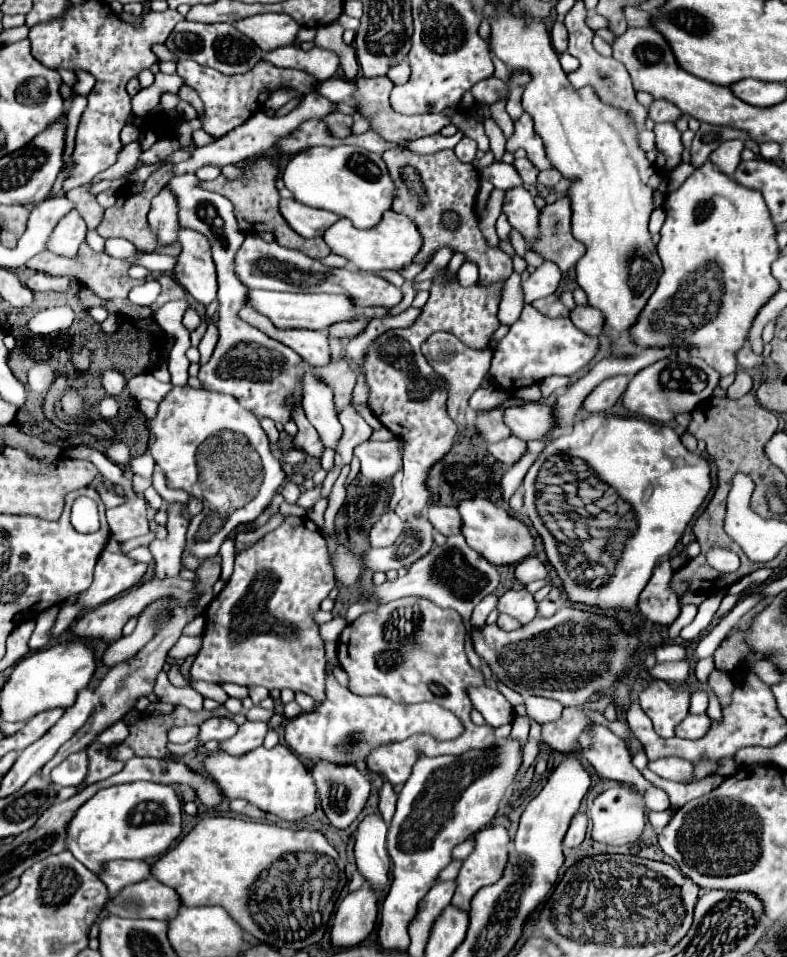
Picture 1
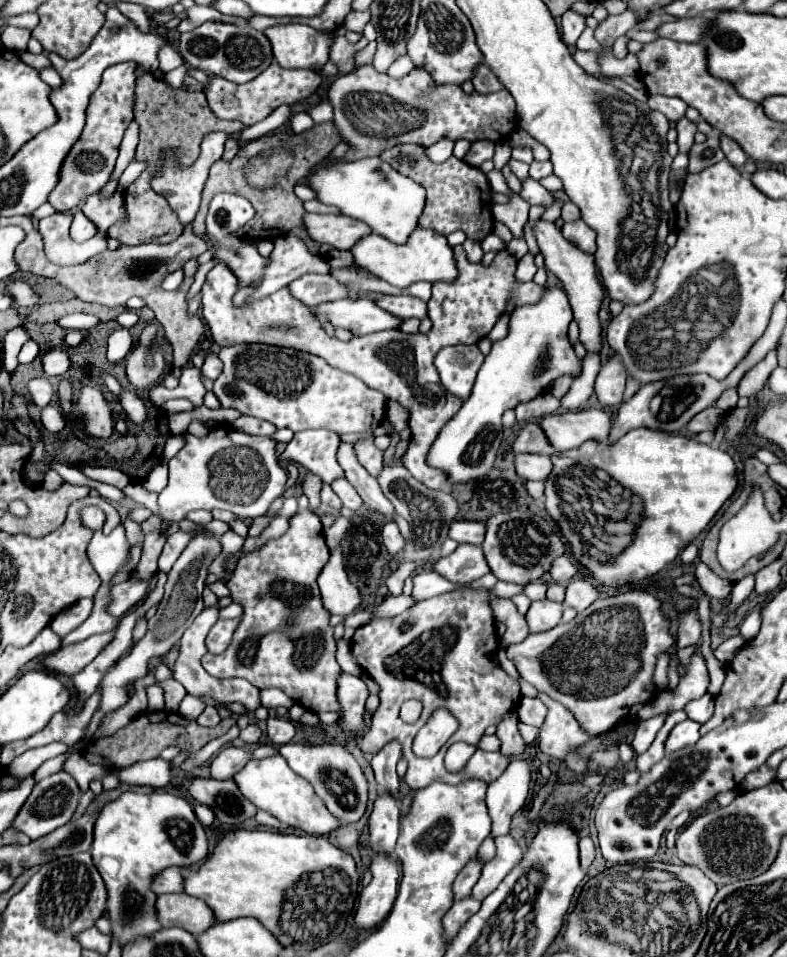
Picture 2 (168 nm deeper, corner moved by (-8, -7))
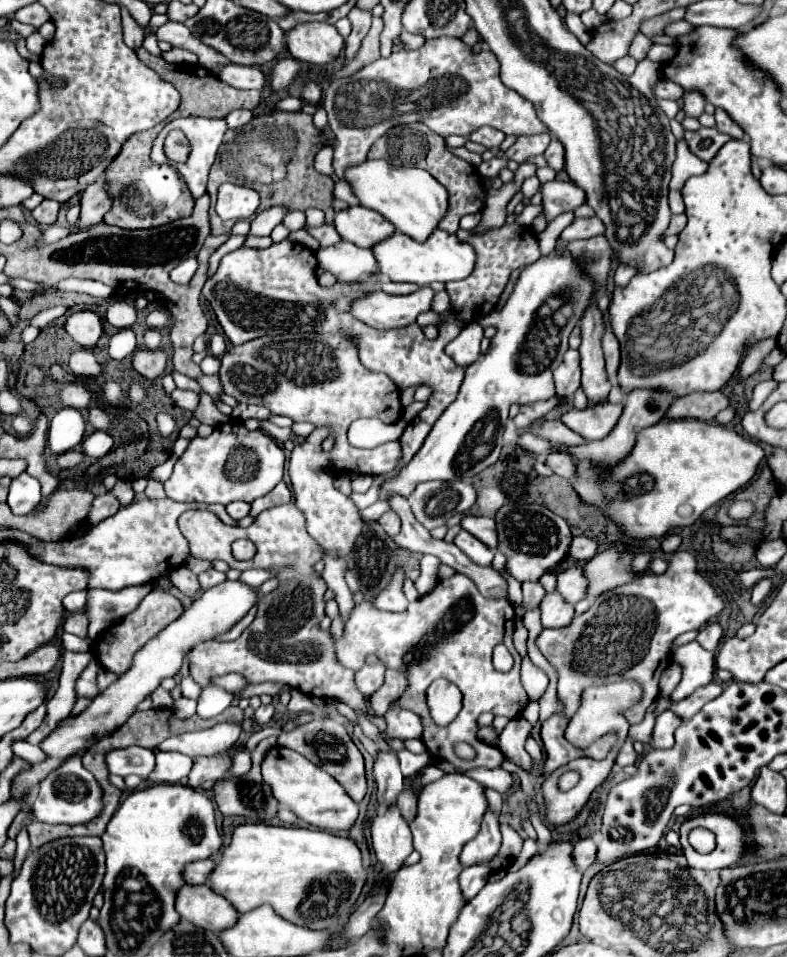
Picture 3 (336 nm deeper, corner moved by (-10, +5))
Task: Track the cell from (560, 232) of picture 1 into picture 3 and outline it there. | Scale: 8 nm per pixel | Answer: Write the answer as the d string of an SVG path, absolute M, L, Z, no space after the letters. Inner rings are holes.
M589 217L589 219L575 219L563 233L561 233L561 241L569 243L569 241L577 241L577 239L591 239L597 235L605 233L605 225L599 217Z

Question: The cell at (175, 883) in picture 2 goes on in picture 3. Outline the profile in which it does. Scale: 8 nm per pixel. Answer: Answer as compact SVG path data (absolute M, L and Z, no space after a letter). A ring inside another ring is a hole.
M205 859L205 861L195 861L191 865L185 867L185 881L189 885L203 885L211 873L211 869L215 869L215 861L213 859Z

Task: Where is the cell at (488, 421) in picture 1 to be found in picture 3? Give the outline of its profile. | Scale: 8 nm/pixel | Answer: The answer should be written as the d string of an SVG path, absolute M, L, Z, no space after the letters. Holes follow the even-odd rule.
M541 419L537 435L549 439L551 443L563 443L563 445L583 445L585 443L583 437L579 437L575 431L571 431L567 425L563 425L563 421L559 421L559 419L555 419L555 421Z

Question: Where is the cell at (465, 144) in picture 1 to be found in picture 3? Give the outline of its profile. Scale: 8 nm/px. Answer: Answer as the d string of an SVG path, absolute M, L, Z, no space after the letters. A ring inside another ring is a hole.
M481 127L481 129L477 129L475 133L471 133L469 139L475 141L475 143L485 145L487 149L491 149L491 147L499 147L499 145L501 145L501 141L505 139L505 133L493 129L493 127Z

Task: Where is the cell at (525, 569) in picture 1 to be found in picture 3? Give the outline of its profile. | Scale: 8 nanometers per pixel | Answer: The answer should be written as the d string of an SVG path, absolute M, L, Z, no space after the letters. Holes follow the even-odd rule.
M573 537L571 547L569 547L569 557L575 561L587 561L597 553L597 543L589 537Z

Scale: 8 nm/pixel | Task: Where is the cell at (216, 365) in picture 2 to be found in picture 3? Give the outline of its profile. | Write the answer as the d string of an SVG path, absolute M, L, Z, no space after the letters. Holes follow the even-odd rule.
M207 355L203 361L201 361L201 371L205 375L217 375L219 373L219 359L213 357L213 355Z

